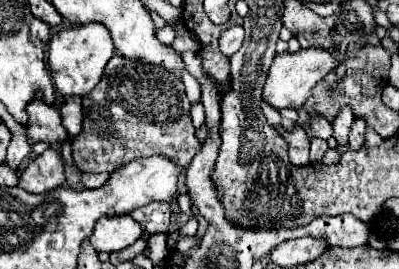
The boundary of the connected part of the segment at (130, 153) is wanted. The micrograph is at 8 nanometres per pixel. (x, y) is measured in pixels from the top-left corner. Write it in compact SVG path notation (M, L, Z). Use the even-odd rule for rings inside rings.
M112 56L104 68L102 80L96 84L92 92L82 96L82 112L82 132L70 138L74 162L82 172L112 172L128 164L130 160L154 154L164 154L172 160L178 160L178 164L186 168L202 146L194 134L190 102L186 98L182 80L168 74L164 68L146 64L142 60L126 60L124 56Z

